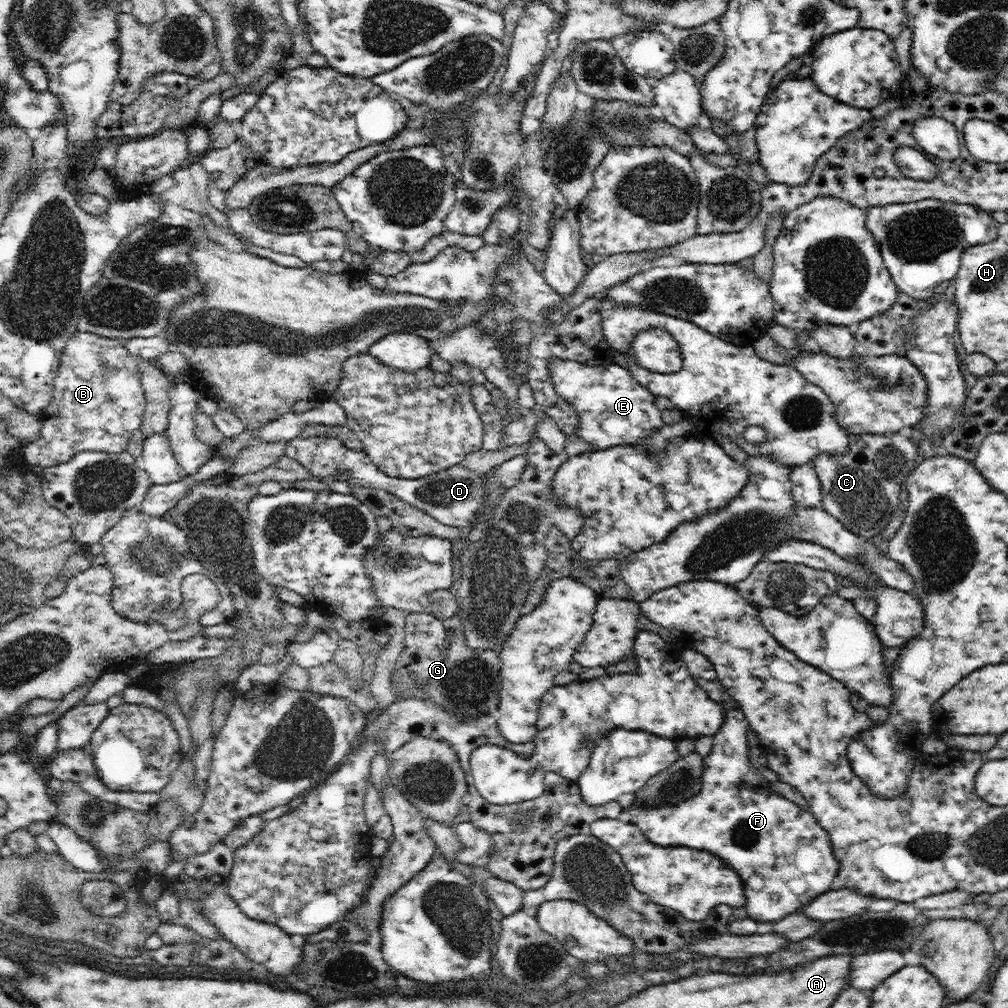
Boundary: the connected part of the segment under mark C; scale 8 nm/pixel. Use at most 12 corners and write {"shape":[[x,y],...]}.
{"shape":[[907,431],[852,435],[813,460],[823,509],[884,530],[918,466]]}

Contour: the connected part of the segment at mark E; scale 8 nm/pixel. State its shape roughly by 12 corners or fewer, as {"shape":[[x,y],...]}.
{"shape":[[554,360],[574,434],[598,449],[632,445],[664,424],[626,367]]}

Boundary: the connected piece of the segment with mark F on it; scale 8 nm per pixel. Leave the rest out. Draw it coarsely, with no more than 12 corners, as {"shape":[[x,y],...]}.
{"shape":[[680,655],[724,724],[690,800],[627,807],[654,845],[708,850],[750,918],[831,890],[830,836],[770,789],[710,660]]}

